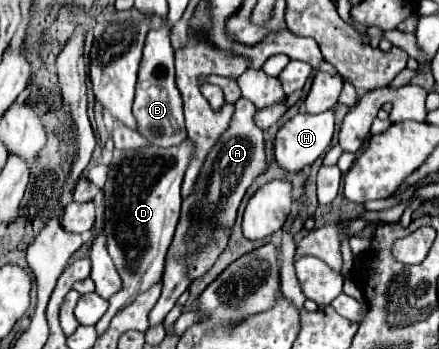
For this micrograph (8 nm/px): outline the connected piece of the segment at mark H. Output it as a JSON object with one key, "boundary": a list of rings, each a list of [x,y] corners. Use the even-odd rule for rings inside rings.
{"boundary":[[[324,111],[324,113],[318,113],[318,115],[298,113],[288,123],[284,123],[280,127],[280,131],[276,133],[276,141],[274,141],[274,157],[276,157],[276,163],[284,171],[298,173],[306,165],[312,165],[330,147],[332,135],[334,135],[334,113],[332,111]]]}

